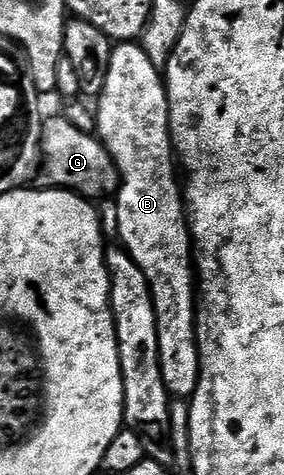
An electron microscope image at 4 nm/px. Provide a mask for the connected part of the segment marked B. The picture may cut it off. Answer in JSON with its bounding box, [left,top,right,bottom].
[96,43,200,399]

